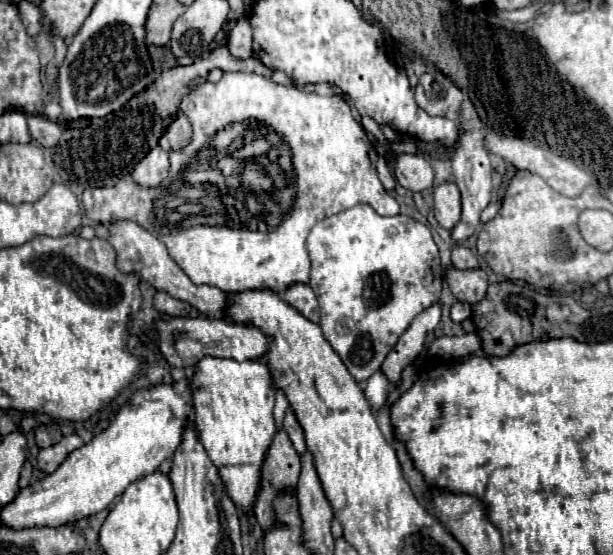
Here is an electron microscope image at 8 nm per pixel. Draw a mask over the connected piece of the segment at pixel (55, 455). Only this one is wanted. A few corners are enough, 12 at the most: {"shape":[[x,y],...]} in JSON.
{"shape":[[78,434],[38,452],[38,468],[52,474],[72,450],[82,448]]}

